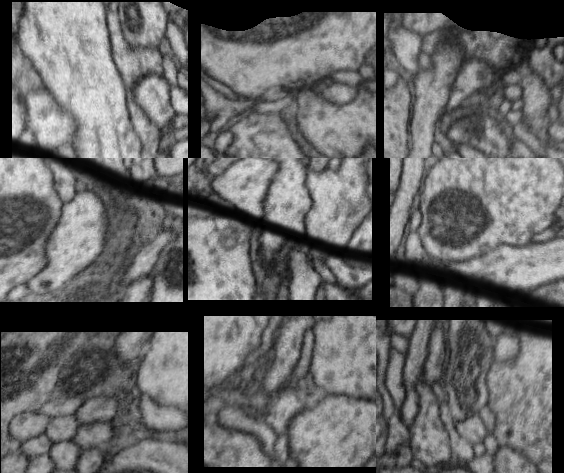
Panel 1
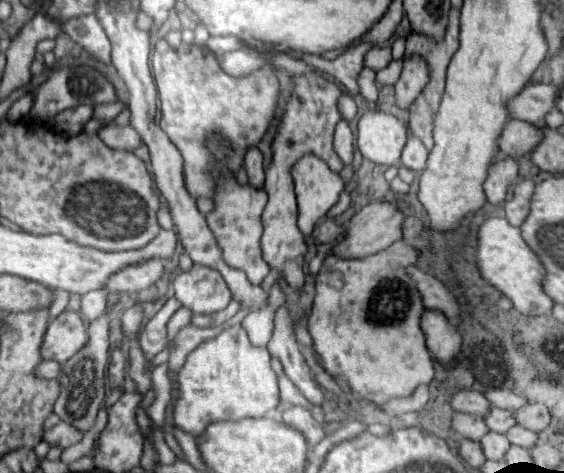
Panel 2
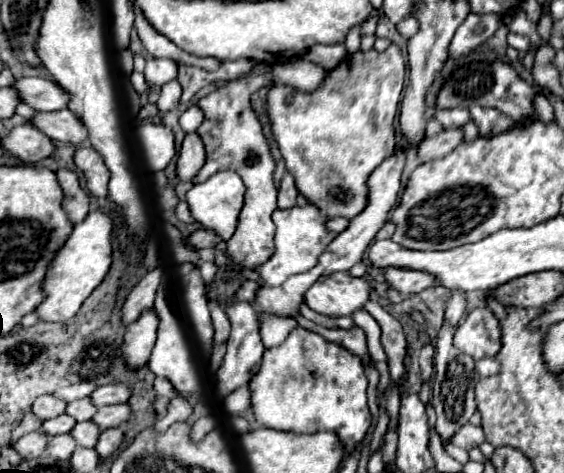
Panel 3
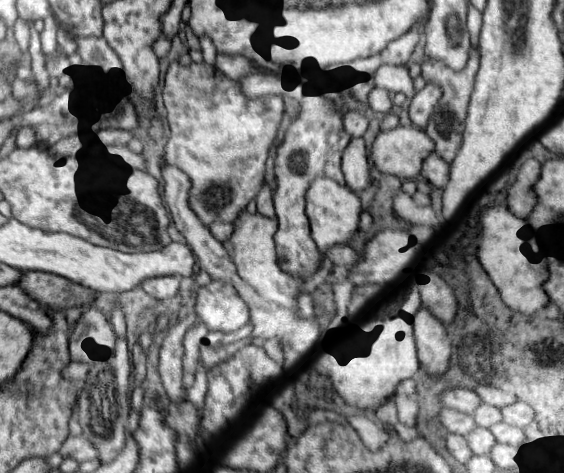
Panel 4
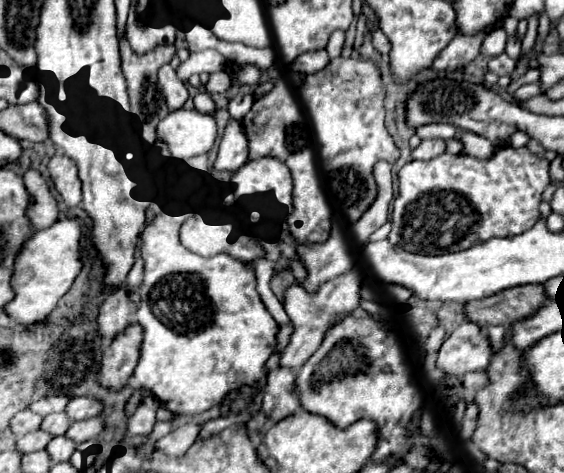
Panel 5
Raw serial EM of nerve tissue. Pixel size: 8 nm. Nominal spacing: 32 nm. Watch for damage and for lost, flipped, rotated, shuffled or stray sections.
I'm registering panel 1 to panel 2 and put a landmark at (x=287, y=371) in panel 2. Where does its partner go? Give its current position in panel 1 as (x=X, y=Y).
(x=299, y=349)

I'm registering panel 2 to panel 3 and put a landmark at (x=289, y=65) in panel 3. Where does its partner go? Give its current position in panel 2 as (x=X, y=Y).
(x=257, y=55)

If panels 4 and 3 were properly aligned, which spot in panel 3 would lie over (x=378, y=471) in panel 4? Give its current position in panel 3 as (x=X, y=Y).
(x=187, y=469)

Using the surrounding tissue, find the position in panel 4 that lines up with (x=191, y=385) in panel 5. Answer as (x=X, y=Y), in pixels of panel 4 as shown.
(x=365, y=379)

